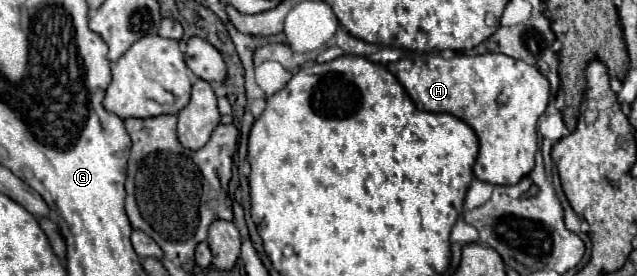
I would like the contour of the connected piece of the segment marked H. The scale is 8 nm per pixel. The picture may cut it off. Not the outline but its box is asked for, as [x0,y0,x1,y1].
[387,54,549,186]

